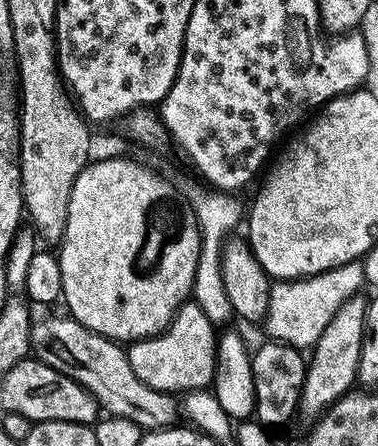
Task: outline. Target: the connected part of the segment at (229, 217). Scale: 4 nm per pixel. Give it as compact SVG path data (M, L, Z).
M198 186L192 187L187 192L187 204L185 202L185 205L193 213L194 221L198 223L198 231L202 237L200 256L196 264L196 280L194 281L192 300L197 306L204 308L204 316L208 316L208 320L212 320L216 324L222 324L222 322L228 321L229 318L233 319L235 317L232 300L228 300L228 291L224 288L222 248L227 239L235 233L234 225L237 224L238 217L240 217L239 222L243 217L244 206L241 206L234 199L237 197L231 196L229 193L215 192L213 189Z

